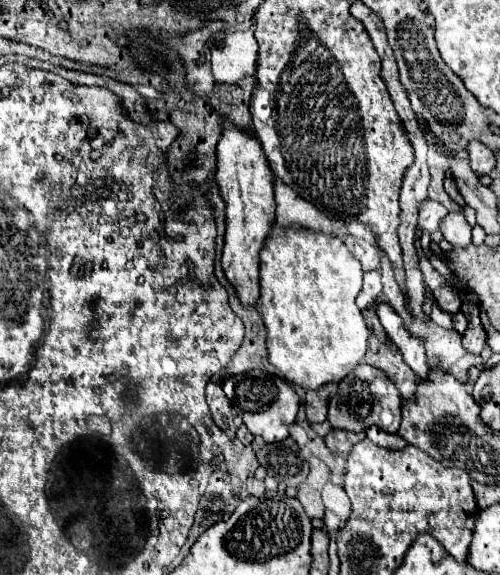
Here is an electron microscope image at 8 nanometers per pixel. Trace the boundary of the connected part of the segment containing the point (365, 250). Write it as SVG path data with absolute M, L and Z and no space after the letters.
M347 237L345 245L351 251L351 255L361 263L363 271L371 271L371 269L379 267L379 253L377 253L373 243L369 243L369 241L357 241L355 237Z

